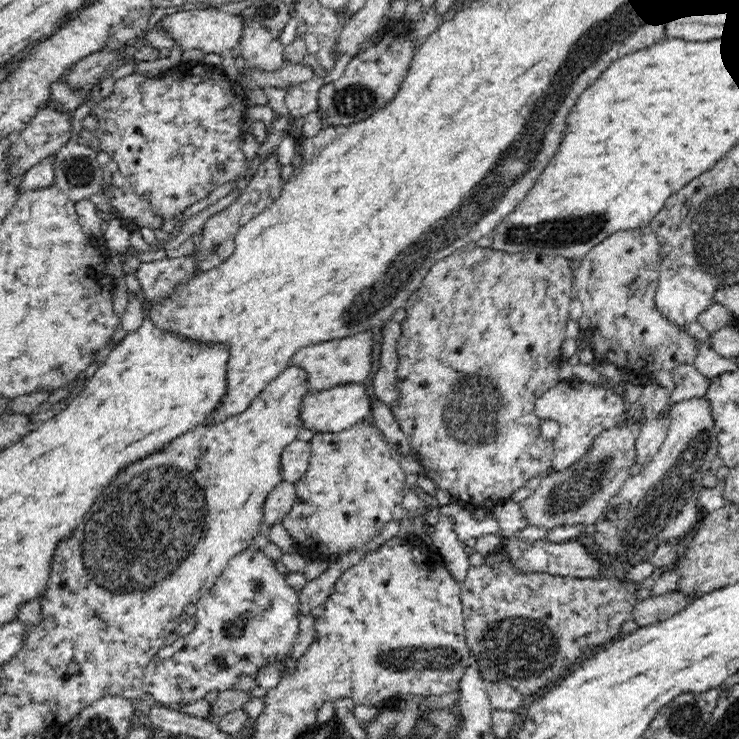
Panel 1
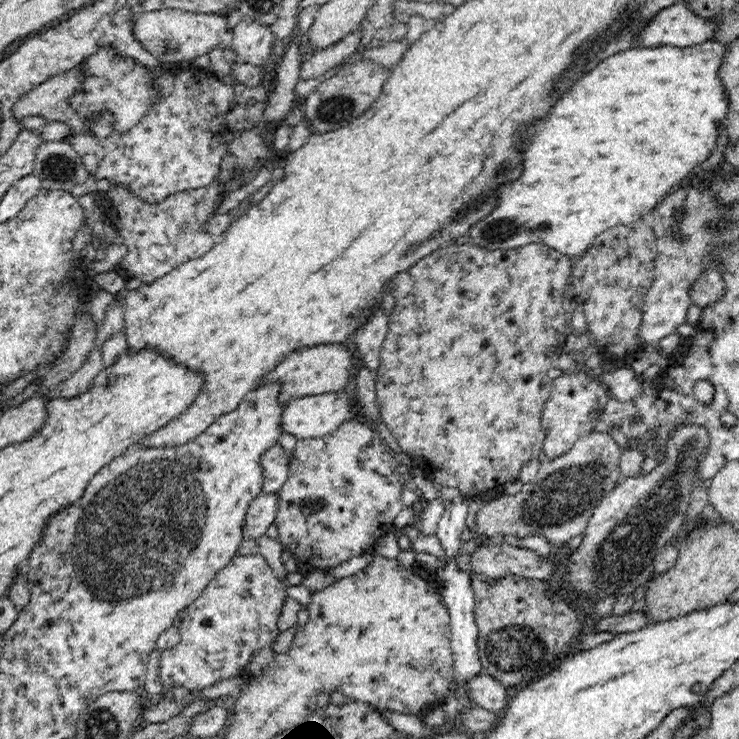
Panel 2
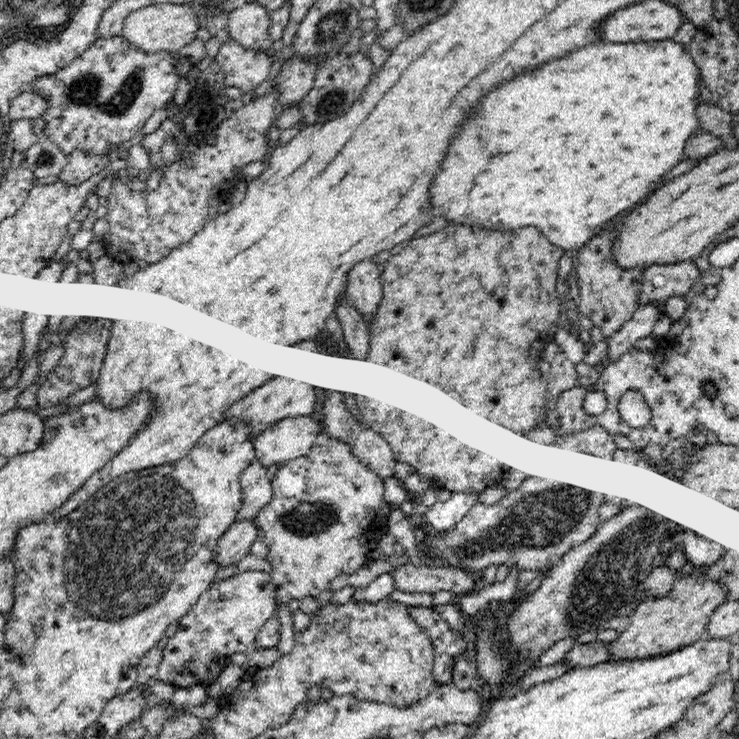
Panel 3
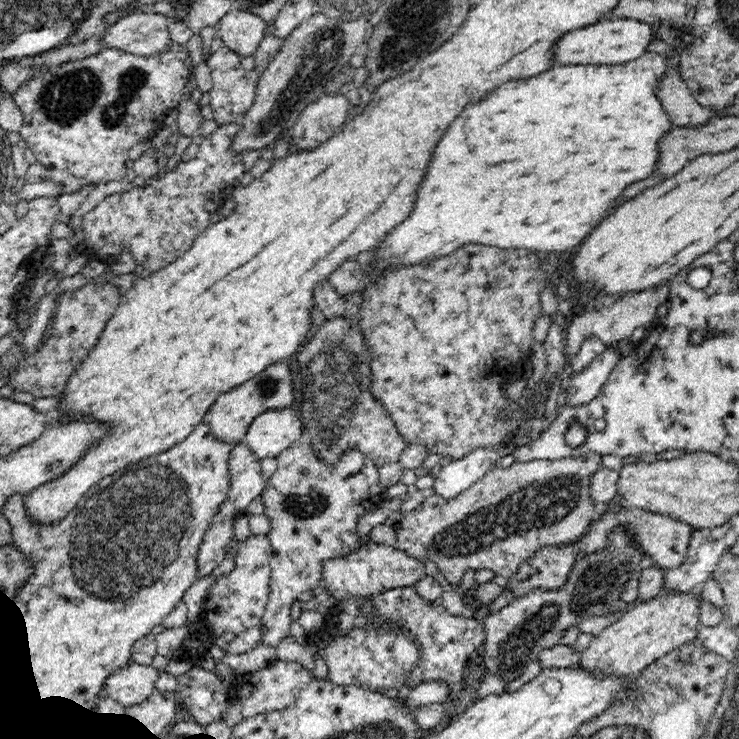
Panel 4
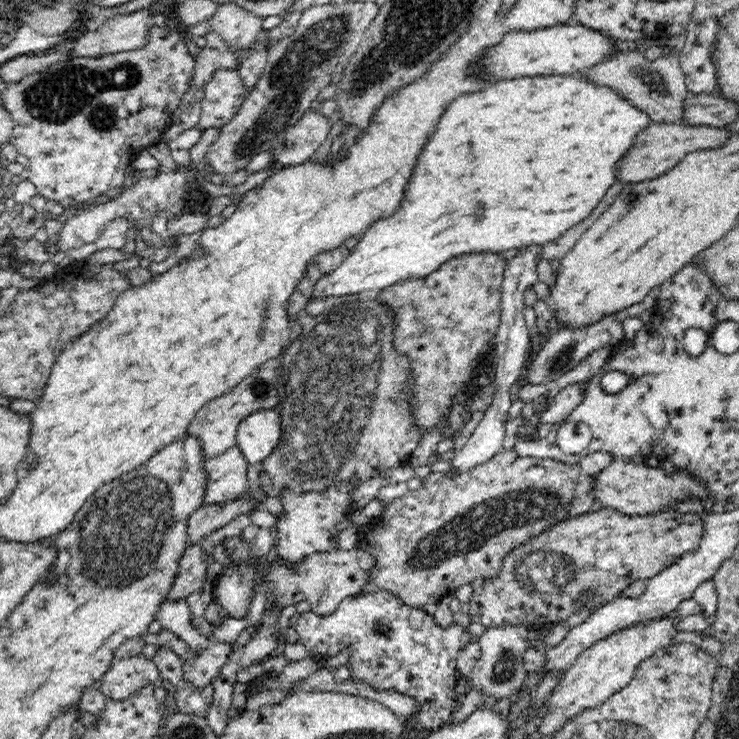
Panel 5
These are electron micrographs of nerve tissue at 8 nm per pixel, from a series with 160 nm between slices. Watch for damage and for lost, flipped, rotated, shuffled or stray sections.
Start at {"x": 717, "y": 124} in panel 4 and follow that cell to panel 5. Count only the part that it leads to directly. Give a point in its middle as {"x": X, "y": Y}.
{"x": 659, "y": 149}

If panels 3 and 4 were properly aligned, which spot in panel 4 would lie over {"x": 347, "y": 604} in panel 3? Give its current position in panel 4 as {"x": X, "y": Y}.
{"x": 350, "y": 592}

